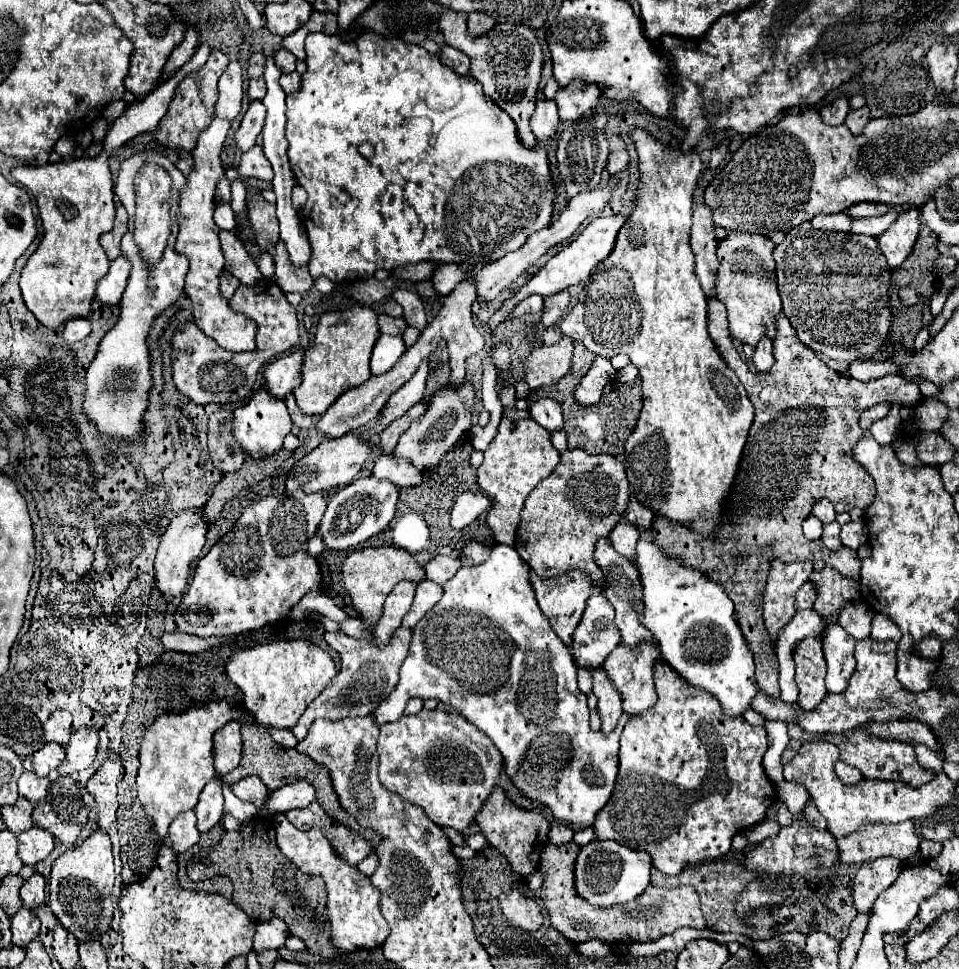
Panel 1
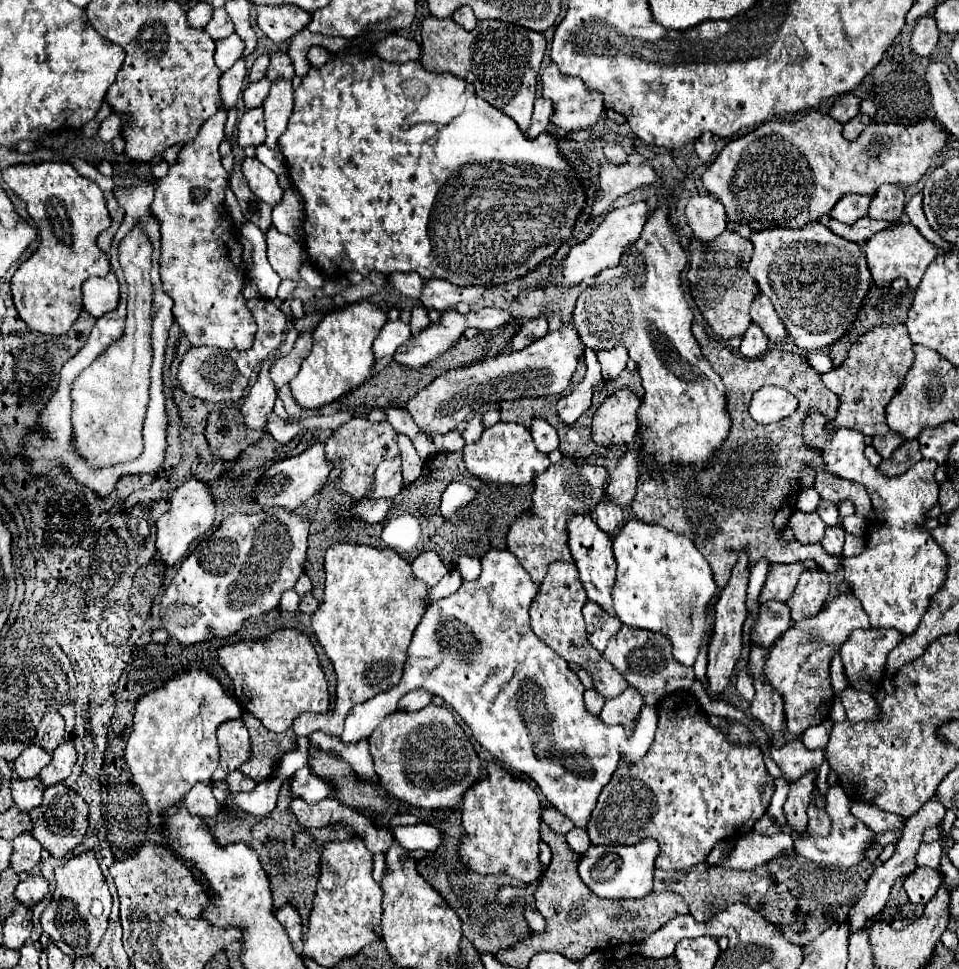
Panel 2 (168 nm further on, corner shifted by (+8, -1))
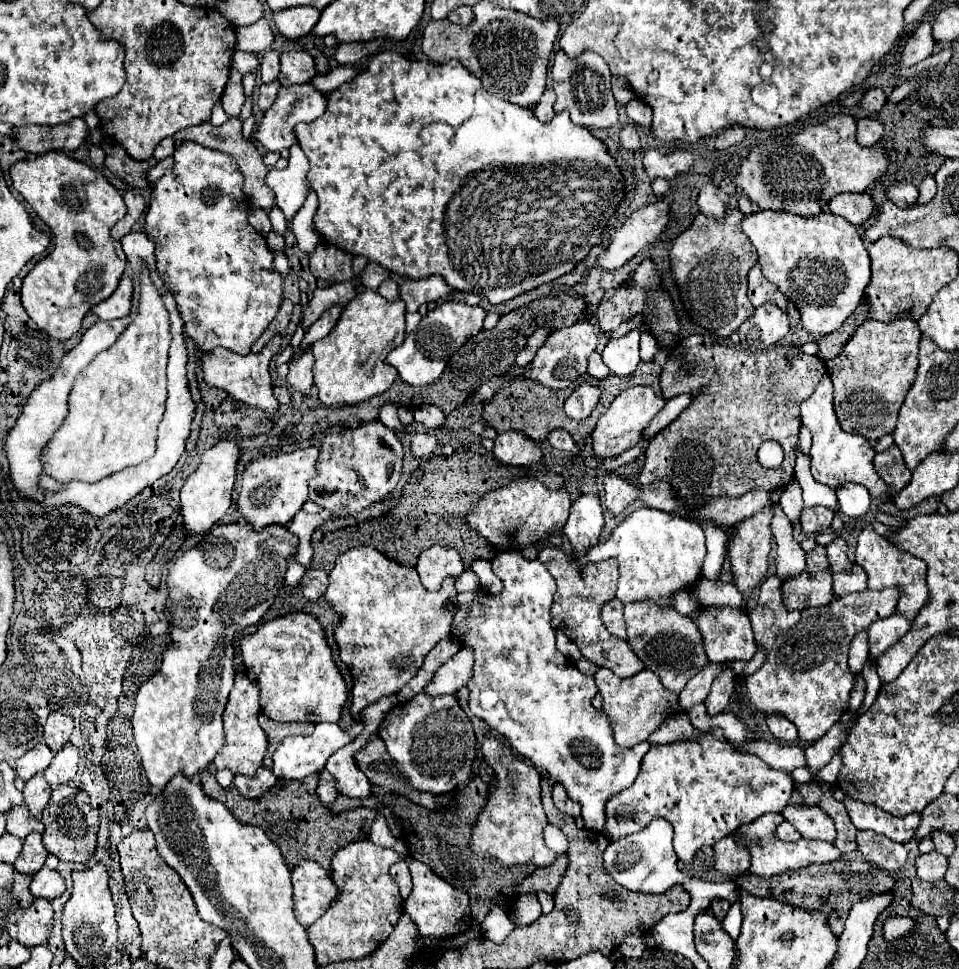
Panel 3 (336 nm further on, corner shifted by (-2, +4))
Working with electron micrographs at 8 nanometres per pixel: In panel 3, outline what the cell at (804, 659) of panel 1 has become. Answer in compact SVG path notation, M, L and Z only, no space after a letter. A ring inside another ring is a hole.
M769 576L761 584L761 594L759 594L757 606L749 612L755 640L767 652L767 660L761 666L761 670L745 678L747 698L751 700L751 704L755 704L765 714L781 712L787 718L791 718L799 730L799 740L803 740L803 742L819 740L839 720L839 716L843 712L847 712L849 692L853 688L853 678L855 678L847 666L847 652L849 652L853 636L861 630L867 630L871 622L877 622L877 620L883 620L883 618L895 614L897 594L899 592L895 592L895 588L885 588L879 592L863 590L863 592L853 592L853 594L835 598L827 606L789 612L789 610L785 610L783 600L781 600L781 580L777 576Z

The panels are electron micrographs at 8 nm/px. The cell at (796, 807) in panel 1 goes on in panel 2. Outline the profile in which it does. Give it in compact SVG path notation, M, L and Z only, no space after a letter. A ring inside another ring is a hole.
M811 771L789 785L791 789L785 803L785 815L787 815L787 825L793 829L793 833L803 833L807 827L807 805L815 789L815 777L817 773Z

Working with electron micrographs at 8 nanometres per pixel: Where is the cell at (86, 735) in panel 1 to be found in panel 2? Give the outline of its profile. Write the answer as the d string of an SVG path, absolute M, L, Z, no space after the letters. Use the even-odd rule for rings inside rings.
M61 743L51 755L51 763L39 773L43 785L49 787L65 781L71 775L75 761L77 761L77 751L73 743Z

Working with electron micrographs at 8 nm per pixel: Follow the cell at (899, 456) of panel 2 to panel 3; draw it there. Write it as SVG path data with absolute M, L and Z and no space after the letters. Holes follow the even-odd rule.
M891 446L889 450L875 456L875 470L879 470L879 476L895 490L903 488L907 480L911 480L911 470L907 468L897 446Z

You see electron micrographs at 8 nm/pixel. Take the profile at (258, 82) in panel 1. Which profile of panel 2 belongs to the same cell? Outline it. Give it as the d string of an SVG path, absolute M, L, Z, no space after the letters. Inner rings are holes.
M265 77L257 83L249 83L249 87L243 91L243 101L247 105L247 109L255 109L255 107L261 107L267 93L269 93L269 87L271 87L271 81Z

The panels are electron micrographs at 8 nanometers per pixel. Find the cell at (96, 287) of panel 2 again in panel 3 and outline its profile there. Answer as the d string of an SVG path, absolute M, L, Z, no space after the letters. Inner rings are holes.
M125 272L121 276L121 280L119 280L117 290L105 302L99 302L91 310L99 316L99 320L117 320L117 318L123 318L123 316L127 316L127 312L131 308L131 294L133 294L131 276Z

